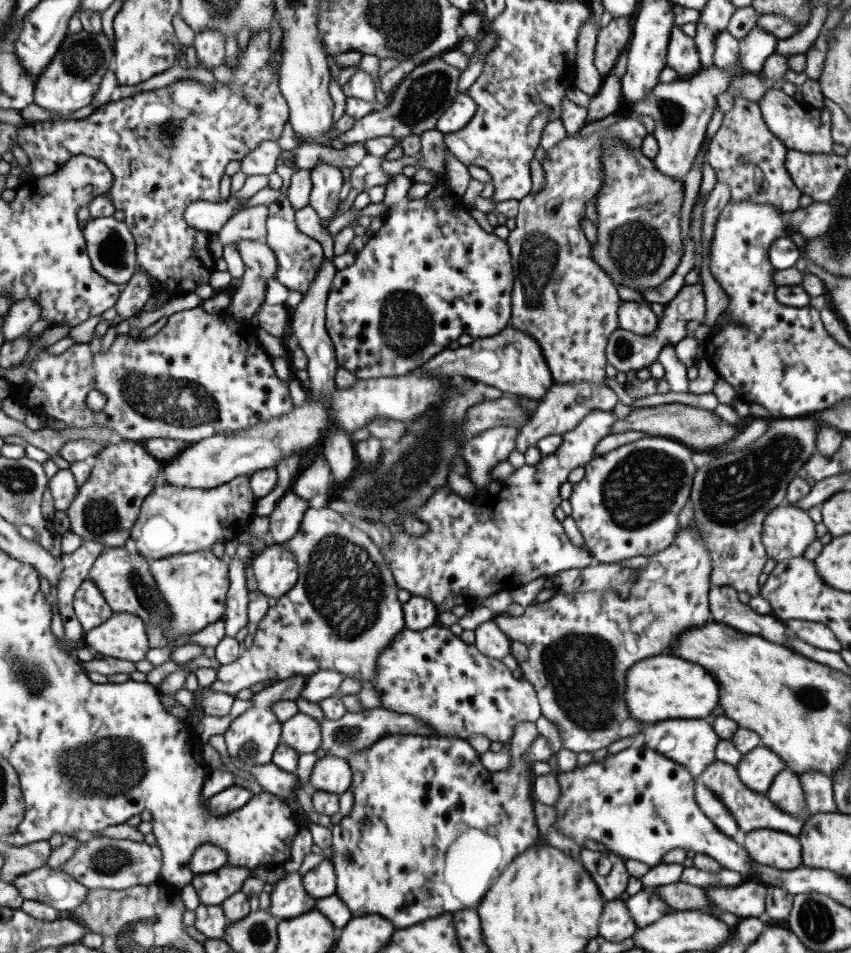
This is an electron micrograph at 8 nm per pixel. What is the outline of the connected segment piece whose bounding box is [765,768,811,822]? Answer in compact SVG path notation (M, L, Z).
M787 768L777 772L765 795L779 809L787 811L793 817L800 817L803 822L811 817L805 808L798 775Z

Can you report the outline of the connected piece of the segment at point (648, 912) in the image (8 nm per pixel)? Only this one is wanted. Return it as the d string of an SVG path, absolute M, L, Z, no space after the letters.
M645 886L639 892L627 896L624 903L631 919L633 919L633 923L639 928L659 920L665 915L665 908L667 908L665 901L659 897L659 893L649 891Z

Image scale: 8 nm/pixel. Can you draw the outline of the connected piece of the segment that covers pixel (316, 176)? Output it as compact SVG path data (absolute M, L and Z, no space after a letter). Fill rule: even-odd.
M317 164L309 170L311 179L311 192L309 193L309 206L313 208L317 218L331 220L335 216L337 204L339 204L339 190L343 176L341 171L329 164Z

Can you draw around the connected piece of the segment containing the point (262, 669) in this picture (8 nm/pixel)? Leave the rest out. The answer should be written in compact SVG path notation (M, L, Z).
M328 507L321 508L320 510L315 510L315 508L308 508L303 514L301 523L297 532L289 538L285 543L281 543L284 548L287 548L297 561L297 580L296 583L287 591L283 596L280 596L274 606L271 606L263 618L260 619L258 623L258 628L252 637L252 644L249 648L244 649L240 652L233 662L229 664L219 665L219 669L216 671L215 680L209 684L207 687L199 687L193 691L193 706L198 711L197 715L192 715L191 710L188 710L189 714L184 720L191 723L191 726L197 726L199 719L203 717L203 710L201 710L201 702L199 702L199 695L201 695L201 689L211 689L214 691L224 692L230 694L232 697L236 694L238 690L243 690L243 688L249 688L251 684L259 684L259 682L267 682L267 680L285 680L291 678L291 676L303 676L307 678L312 674L315 674L319 669L331 669L333 672L339 672L344 678L354 678L363 682L364 686L370 686L373 676L375 676L375 660L377 655L381 651L381 648L385 648L385 644L389 644L389 640L393 640L393 636L397 634L401 629L404 628L404 623L402 620L402 609L401 603L396 598L396 590L398 587L394 583L391 571L386 565L386 562L382 558L378 547L373 544L367 535L366 529L360 525L352 523L352 521L347 518L333 512Z

